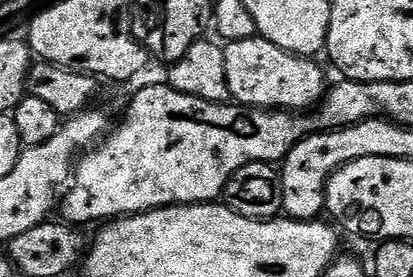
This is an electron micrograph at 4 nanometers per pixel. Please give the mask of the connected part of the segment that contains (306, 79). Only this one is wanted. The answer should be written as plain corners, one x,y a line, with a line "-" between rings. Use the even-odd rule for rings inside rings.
260,36
230,42
224,52
229,97
234,103
262,110
305,112
322,101
327,81
312,57
287,52

